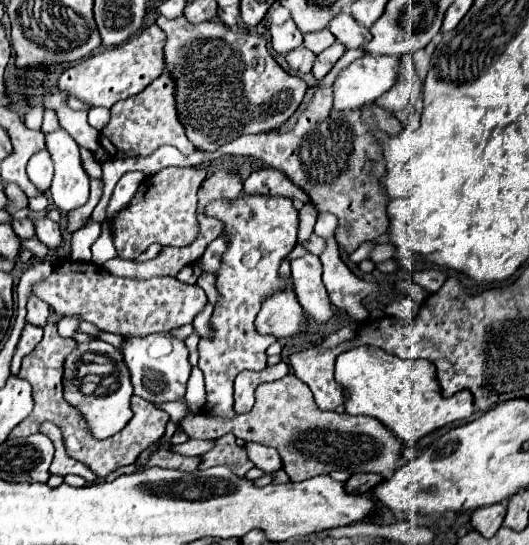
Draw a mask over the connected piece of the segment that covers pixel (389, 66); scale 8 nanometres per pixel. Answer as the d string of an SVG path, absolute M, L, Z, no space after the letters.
M366 54L358 60L354 60L350 66L340 70L340 74L334 80L334 108L336 110L354 110L364 104L376 102L378 96L388 92L396 80L398 80L398 58L396 56L372 56Z

